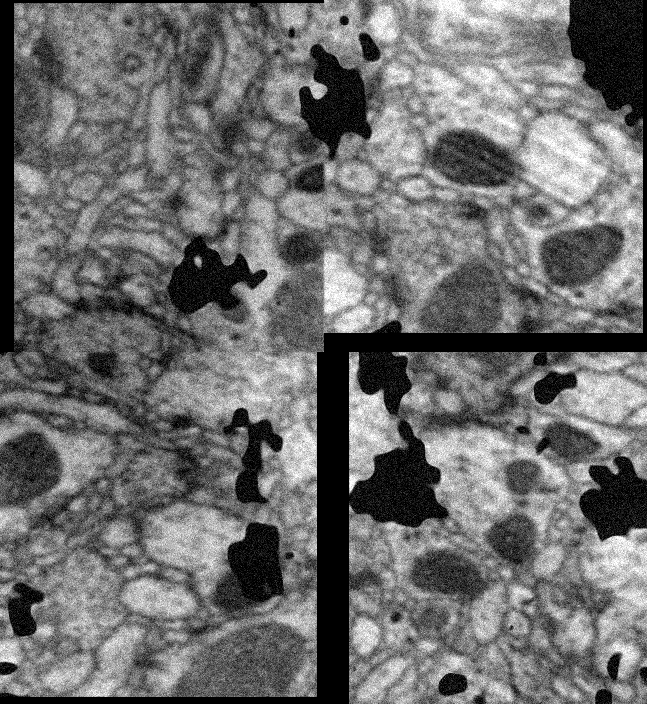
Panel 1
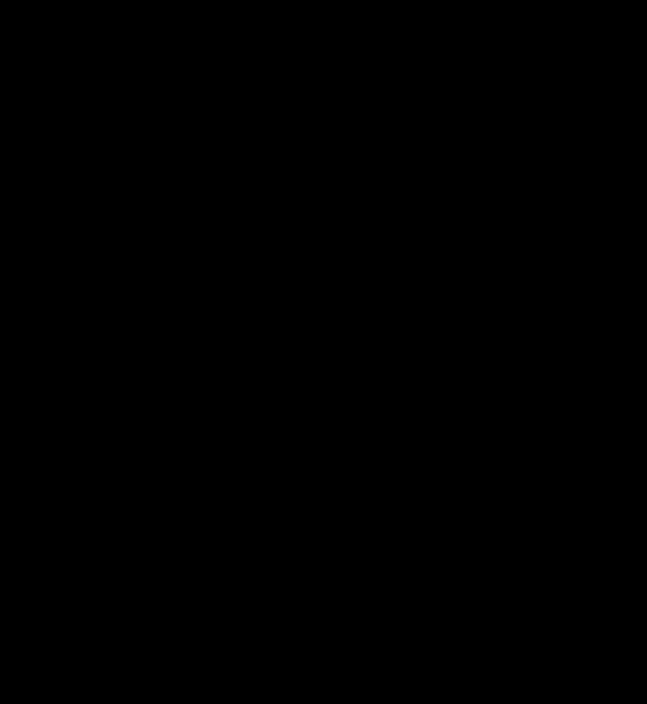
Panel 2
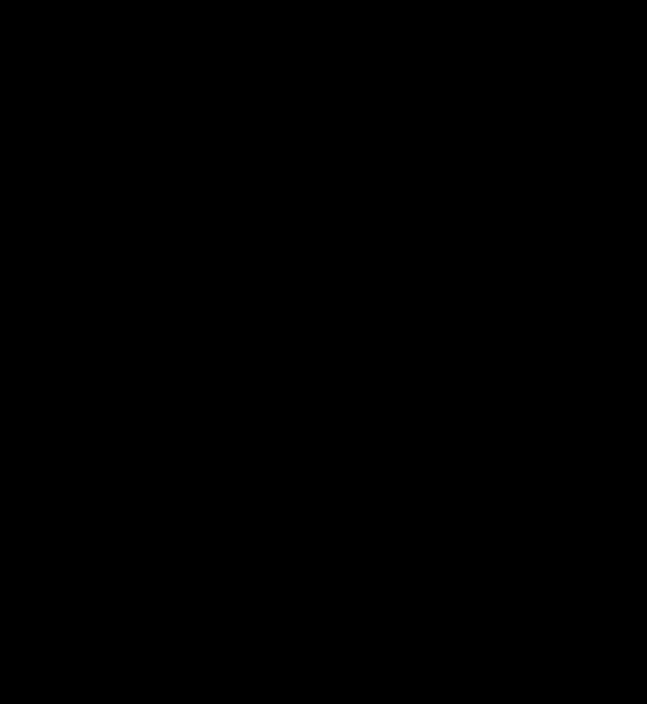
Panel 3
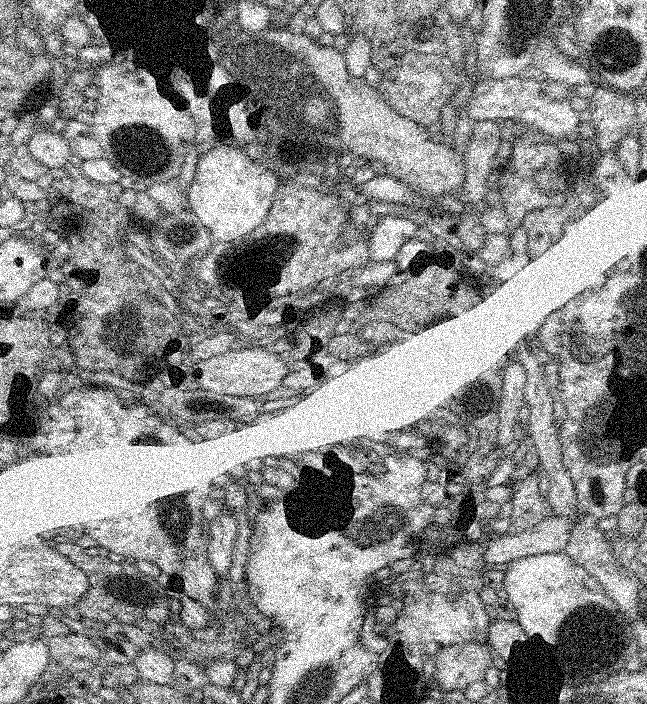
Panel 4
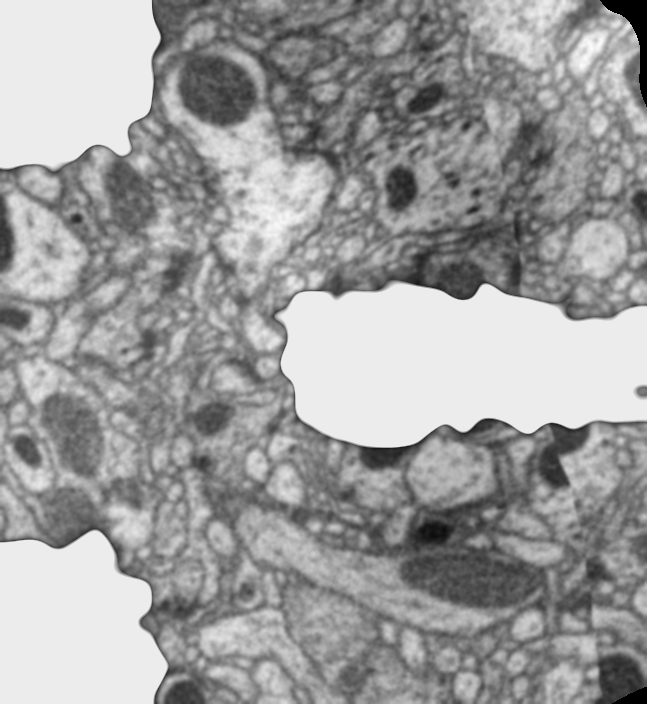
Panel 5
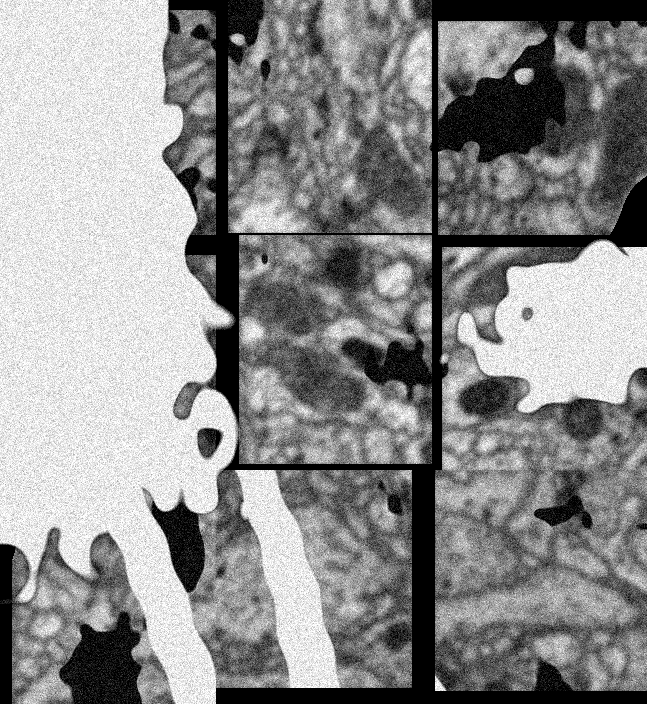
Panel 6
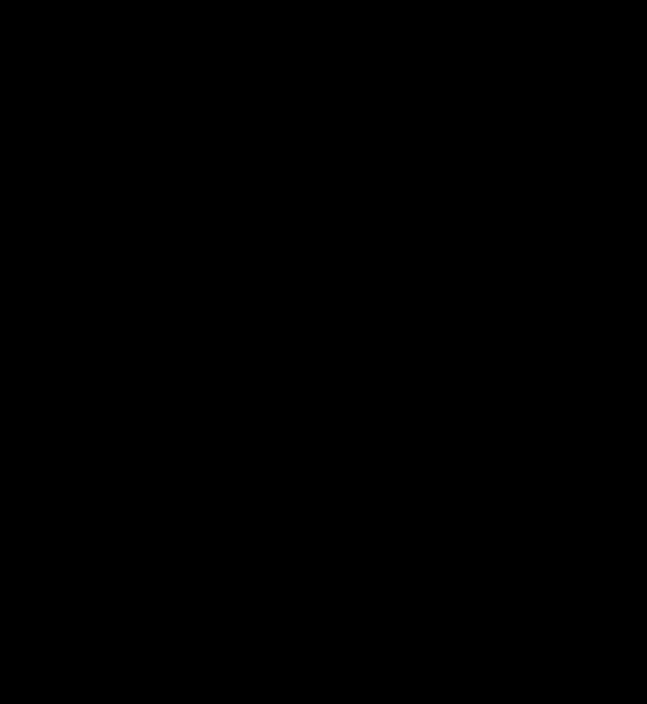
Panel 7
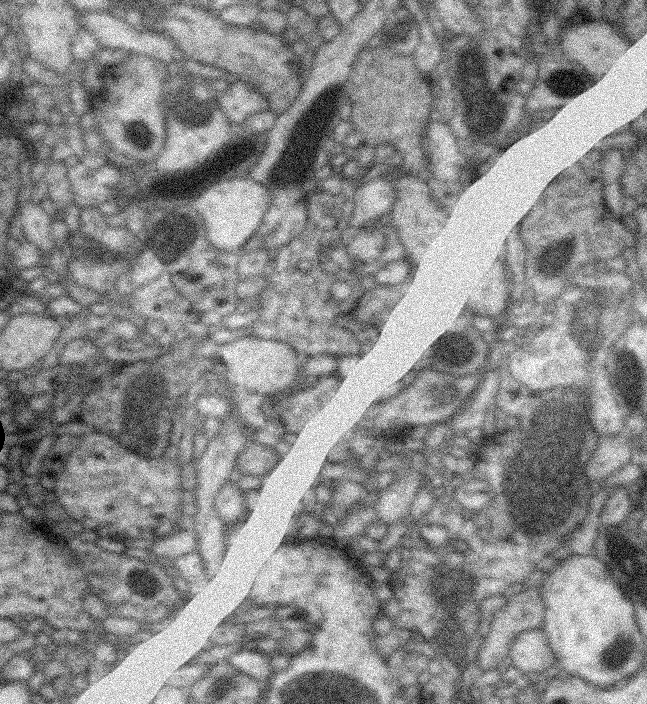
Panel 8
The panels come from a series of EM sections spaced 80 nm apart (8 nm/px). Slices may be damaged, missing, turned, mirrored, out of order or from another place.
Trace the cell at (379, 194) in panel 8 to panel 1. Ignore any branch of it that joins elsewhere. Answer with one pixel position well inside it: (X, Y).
(66, 284)

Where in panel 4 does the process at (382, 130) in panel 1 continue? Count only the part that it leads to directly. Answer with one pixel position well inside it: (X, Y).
(80, 136)

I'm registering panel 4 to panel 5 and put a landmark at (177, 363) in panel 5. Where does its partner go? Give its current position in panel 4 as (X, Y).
(496, 469)

